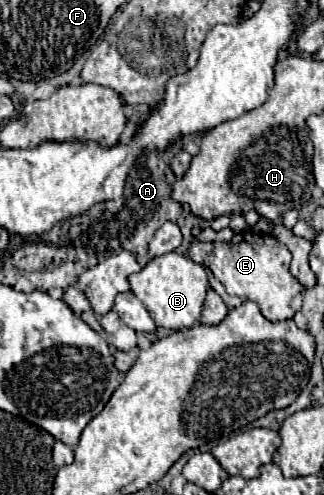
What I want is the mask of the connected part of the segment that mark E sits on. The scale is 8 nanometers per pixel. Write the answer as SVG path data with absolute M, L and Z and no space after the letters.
M239 232L231 242L193 242L189 246L189 258L211 270L215 284L221 284L223 288L219 296L229 308L237 308L245 300L253 300L259 304L261 314L271 322L289 320L301 310L305 286L289 272L291 252L269 234L259 236L255 232Z

